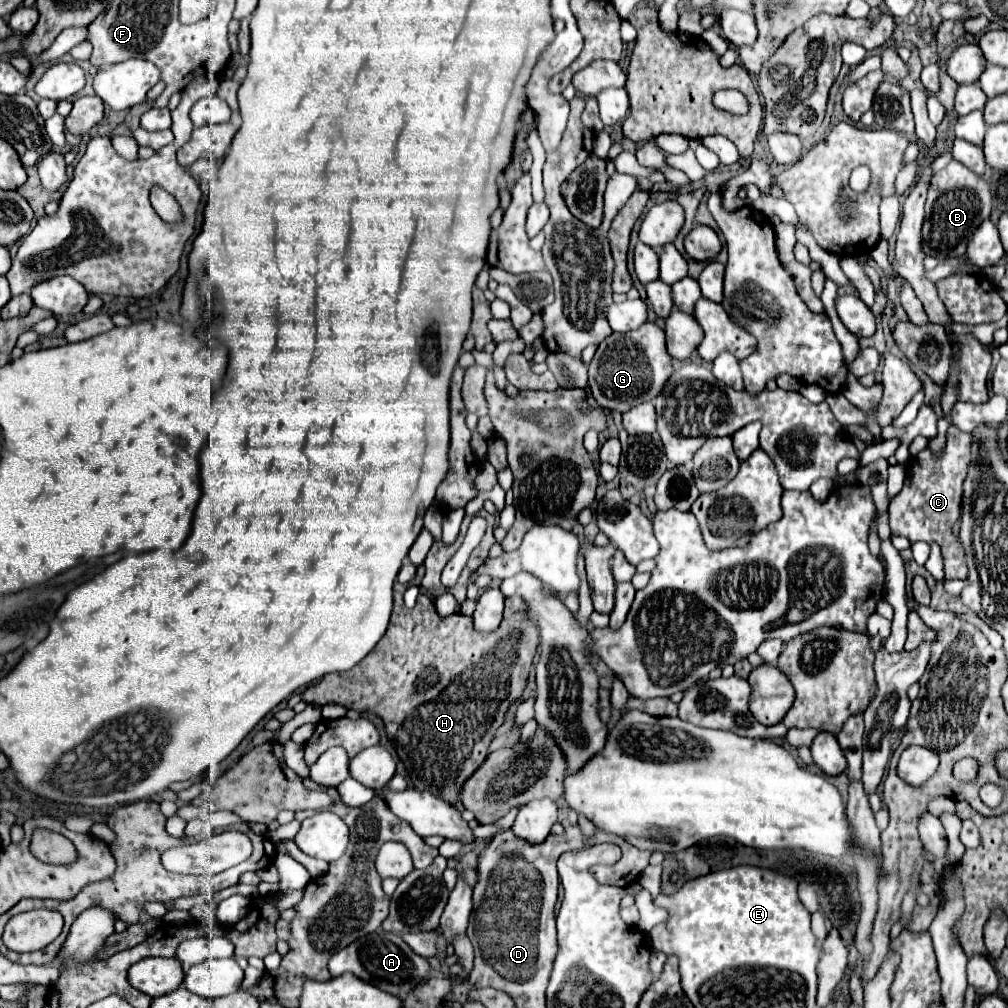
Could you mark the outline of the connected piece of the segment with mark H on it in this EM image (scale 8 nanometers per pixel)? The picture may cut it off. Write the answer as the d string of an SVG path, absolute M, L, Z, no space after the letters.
M395 584L395 604L393 604L393 614L391 614L391 622L389 622L389 628L385 632L385 636L377 642L377 646L357 664L357 668L351 668L349 672L339 672L339 674L327 674L321 678L321 682L309 686L305 692L303 692L303 700L307 704L313 704L313 706L323 706L323 704L341 704L345 708L355 708L355 710L371 710L375 714L379 714L385 722L385 728L387 728L387 736L393 744L393 748L397 750L399 758L403 760L411 780L413 780L413 786L419 788L419 790L431 790L433 794L441 796L443 800L447 802L455 802L457 796L459 796L459 790L463 786L463 782L481 766L481 762L487 758L487 748L489 748L489 742L493 740L493 734L495 730L503 724L503 718L505 718L505 712L509 708L509 704L513 700L517 700L527 684L527 676L529 676L529 668L531 668L531 662L533 662L533 656L535 656L535 648L539 644L539 638L537 638L537 628L529 622L527 618L527 612L525 612L525 602L519 600L519 596L511 596L505 600L505 618L501 622L501 626L495 630L495 632L489 632L489 634L481 634L473 628L473 620L469 616L463 616L459 612L447 616L447 618L441 618L435 610L435 604L433 600L427 596L427 594L419 594L417 598L417 604L413 610L407 610L405 604L403 604L403 592L407 590L403 584Z

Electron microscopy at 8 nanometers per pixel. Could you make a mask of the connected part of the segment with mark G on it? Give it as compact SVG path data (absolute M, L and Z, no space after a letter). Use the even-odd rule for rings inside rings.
M645 322L641 328L625 334L613 332L599 344L589 364L589 388L601 408L627 412L643 400L653 400L665 386L671 372L673 366L665 348L665 332L651 322Z

